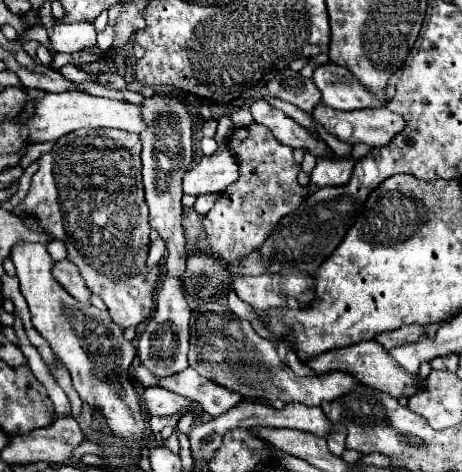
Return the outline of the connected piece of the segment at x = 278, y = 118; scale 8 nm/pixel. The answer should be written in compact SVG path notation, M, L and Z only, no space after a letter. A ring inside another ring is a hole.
M264 99L252 101L250 113L252 113L254 121L260 125L266 125L282 145L302 147L314 155L332 155L332 151L328 149L328 145L324 141L314 139L306 129L302 129L296 121L292 121L280 109L268 105Z

